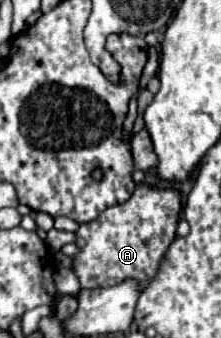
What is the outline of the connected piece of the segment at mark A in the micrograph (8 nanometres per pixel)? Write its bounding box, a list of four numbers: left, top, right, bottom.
[71,184,181,292]

